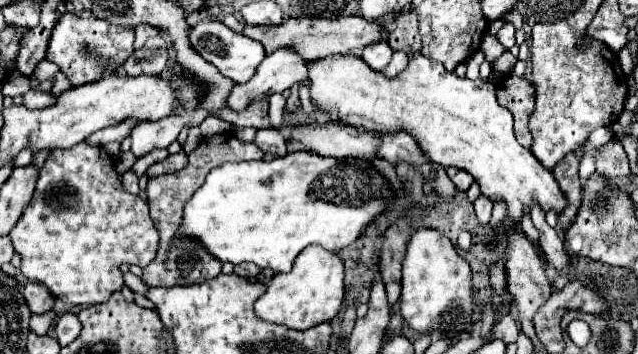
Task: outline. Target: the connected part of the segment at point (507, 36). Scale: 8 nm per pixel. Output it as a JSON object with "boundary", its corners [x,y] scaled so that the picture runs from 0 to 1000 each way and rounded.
{"boundary":[[[792,62],[788,79],[779,90],[779,107],[798,141],[807,124],[807,79],[804,79],[804,68],[801,62]]]}

